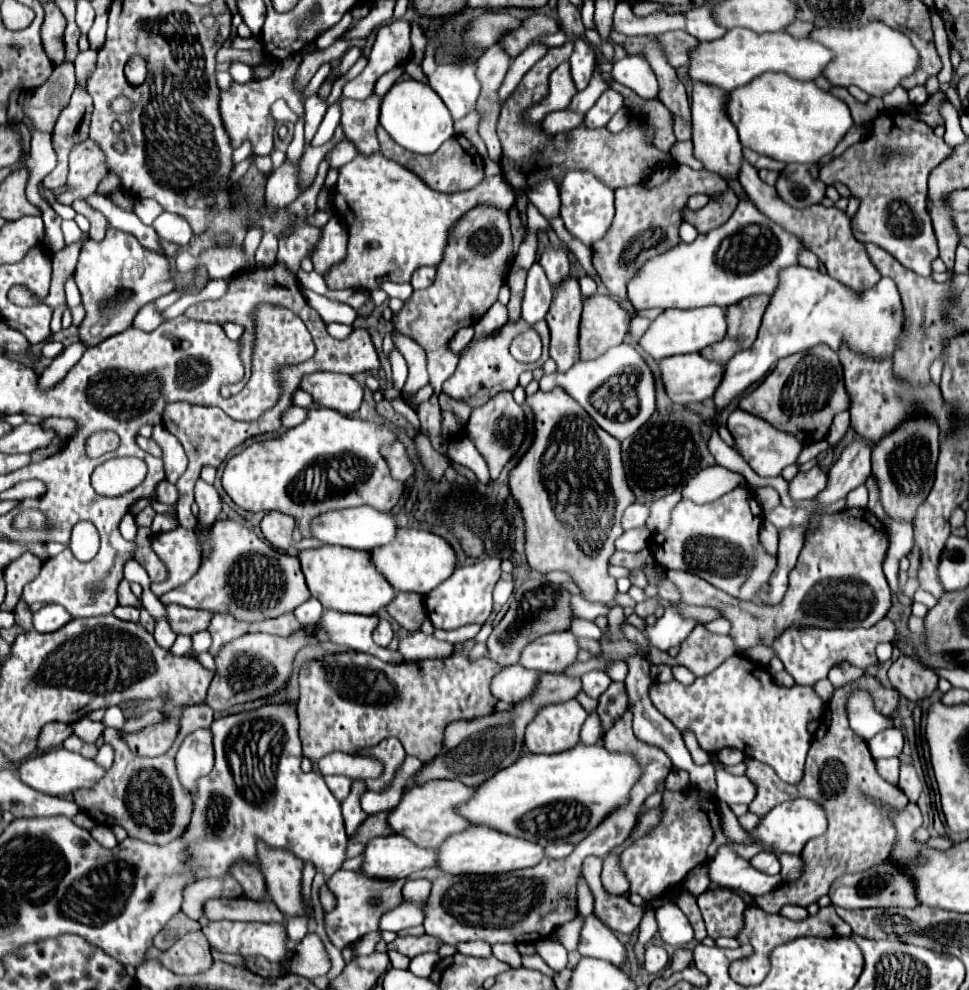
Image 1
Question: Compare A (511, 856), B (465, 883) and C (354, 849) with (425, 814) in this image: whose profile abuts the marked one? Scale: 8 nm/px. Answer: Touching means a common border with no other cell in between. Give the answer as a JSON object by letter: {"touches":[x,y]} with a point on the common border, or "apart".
{"A":{"touches":[453,835]},"B":"apart","C":{"touches":[389,823]}}

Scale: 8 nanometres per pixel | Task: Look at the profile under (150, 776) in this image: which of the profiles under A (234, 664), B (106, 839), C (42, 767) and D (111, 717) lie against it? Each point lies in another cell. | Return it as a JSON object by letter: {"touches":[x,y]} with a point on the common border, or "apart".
{"A":{"touches":[210,707]},"B":{"touches":[102,824]},"C":{"touches":[88,788]},"D":{"touches":[116,727]}}

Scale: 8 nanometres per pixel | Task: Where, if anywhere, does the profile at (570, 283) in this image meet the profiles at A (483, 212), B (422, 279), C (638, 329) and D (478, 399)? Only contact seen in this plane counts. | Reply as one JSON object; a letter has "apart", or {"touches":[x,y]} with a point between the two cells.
{"A":"apart","B":"apart","C":"apart","D":{"touches":[548,329]}}

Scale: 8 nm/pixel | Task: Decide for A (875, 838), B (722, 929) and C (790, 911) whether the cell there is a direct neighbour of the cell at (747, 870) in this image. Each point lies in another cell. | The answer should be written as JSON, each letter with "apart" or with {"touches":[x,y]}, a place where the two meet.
{"A":{"touches":[768,892]},"B":{"touches":[726,887]},"C":"apart"}

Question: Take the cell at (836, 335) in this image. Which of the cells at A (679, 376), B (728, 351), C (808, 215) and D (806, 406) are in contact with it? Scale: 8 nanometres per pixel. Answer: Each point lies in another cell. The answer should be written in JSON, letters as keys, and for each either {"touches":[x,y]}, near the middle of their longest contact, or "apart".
{"A":{"touches":[721,381]},"B":{"touches":[756,336]},"C":{"touches":[848,284]},"D":{"touches":[784,358]}}

